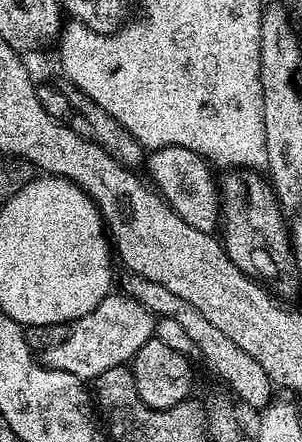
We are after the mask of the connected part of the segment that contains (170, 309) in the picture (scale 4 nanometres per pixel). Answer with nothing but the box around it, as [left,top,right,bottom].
[126,276,274,410]

